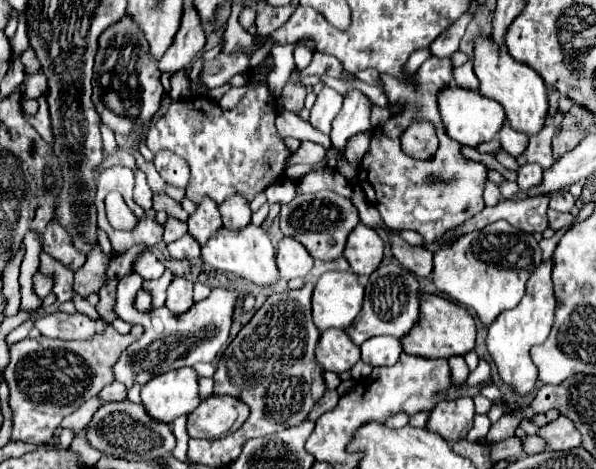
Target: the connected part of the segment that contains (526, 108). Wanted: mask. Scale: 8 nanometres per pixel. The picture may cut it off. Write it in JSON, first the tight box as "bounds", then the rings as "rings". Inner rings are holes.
{"bounds":[474,37,548,135],"rings":[[[478,37],[474,41],[474,73],[480,81],[480,93],[488,99],[498,101],[508,117],[508,123],[514,131],[524,135],[538,135],[548,117],[548,95],[546,85],[534,69],[524,63],[514,61],[504,47],[496,47],[488,37]]]}

